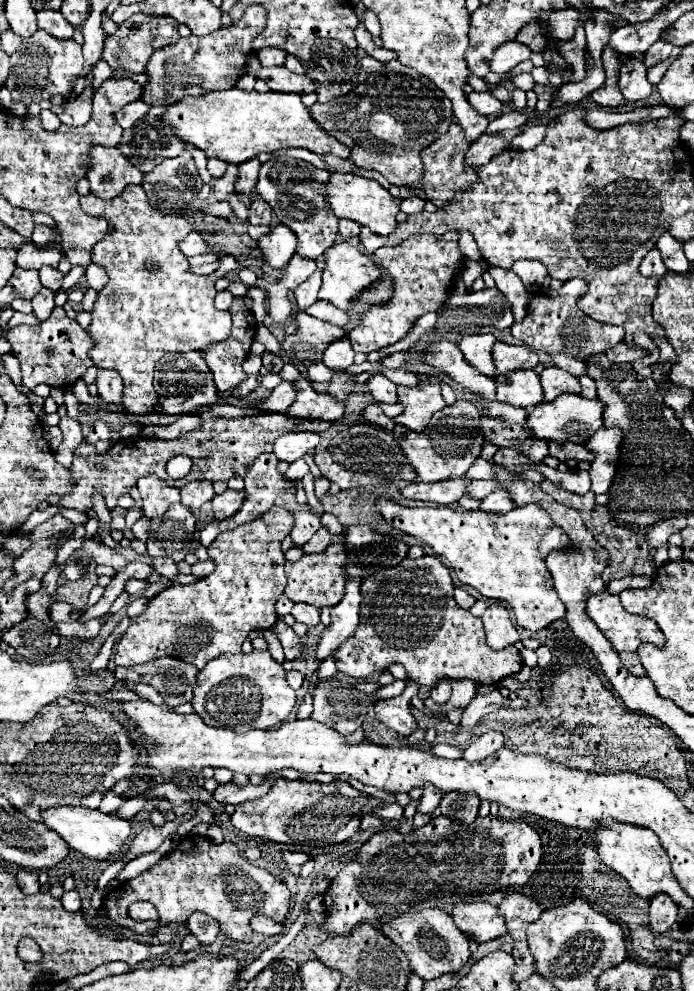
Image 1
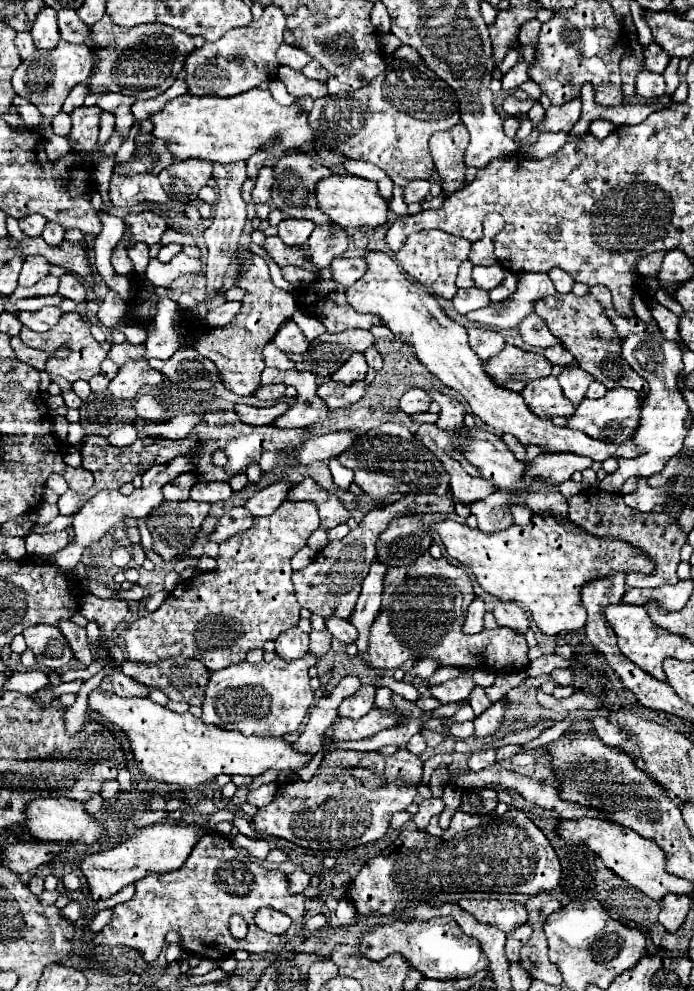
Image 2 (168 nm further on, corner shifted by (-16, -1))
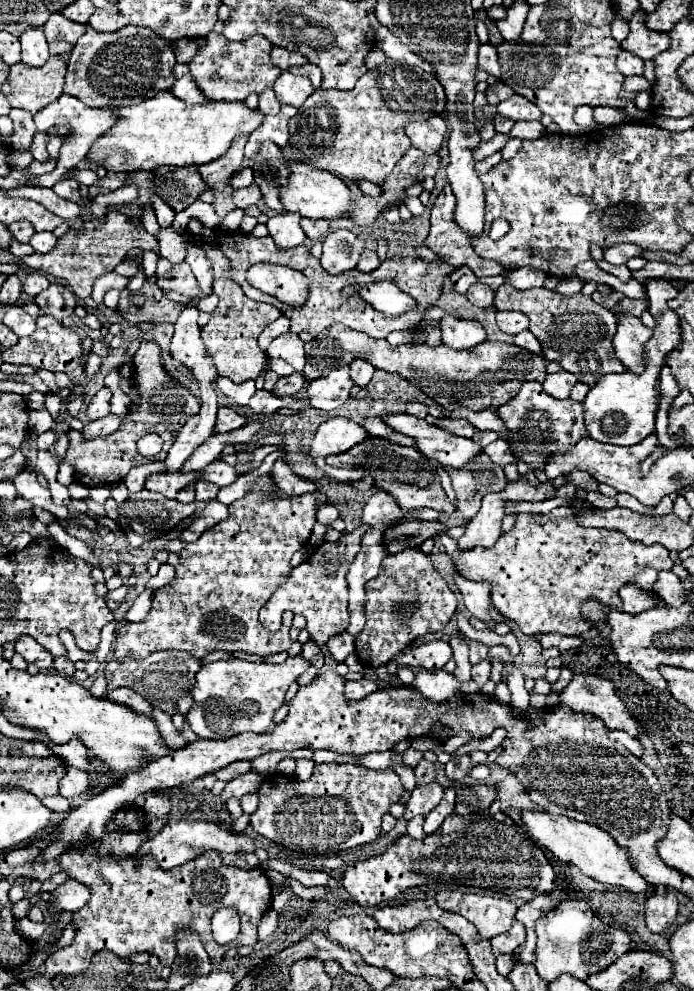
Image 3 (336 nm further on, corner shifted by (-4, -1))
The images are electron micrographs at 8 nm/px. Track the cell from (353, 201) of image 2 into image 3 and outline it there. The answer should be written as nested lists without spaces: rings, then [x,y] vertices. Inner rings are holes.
[[[288,164],[290,168],[290,178],[288,178],[288,186],[280,192],[282,204],[288,212],[298,212],[310,220],[342,220],[348,216],[350,212],[350,202],[352,202],[352,192],[350,188],[344,184],[342,178],[324,172],[324,170],[316,170],[308,164]]]

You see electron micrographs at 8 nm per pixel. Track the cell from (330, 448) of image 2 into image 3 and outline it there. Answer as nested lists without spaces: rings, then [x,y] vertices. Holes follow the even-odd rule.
[[[328,418],[320,424],[318,432],[314,434],[310,456],[312,458],[326,458],[330,454],[340,454],[356,446],[368,436],[368,432],[348,418]]]

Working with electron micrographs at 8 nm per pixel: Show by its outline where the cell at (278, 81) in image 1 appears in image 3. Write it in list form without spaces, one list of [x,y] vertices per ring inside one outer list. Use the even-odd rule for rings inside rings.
[[[282,72],[276,78],[272,88],[276,92],[276,98],[282,104],[290,104],[290,106],[296,106],[296,108],[300,108],[304,104],[304,100],[314,92],[312,82],[308,82],[308,78],[294,76],[290,72]]]

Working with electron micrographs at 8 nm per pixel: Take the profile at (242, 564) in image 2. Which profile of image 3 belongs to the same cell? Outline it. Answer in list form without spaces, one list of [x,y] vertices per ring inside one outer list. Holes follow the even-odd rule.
[[[270,476],[258,480],[252,490],[242,498],[230,504],[230,514],[224,522],[208,528],[202,538],[194,544],[186,544],[180,552],[180,564],[176,566],[176,578],[154,592],[152,610],[148,612],[146,620],[142,622],[124,622],[114,640],[114,658],[134,656],[146,658],[156,650],[186,650],[194,658],[202,660],[214,650],[228,650],[228,652],[250,652],[250,654],[274,654],[284,652],[290,648],[292,640],[288,630],[292,626],[292,612],[284,612],[282,628],[278,632],[268,632],[260,620],[258,610],[270,600],[272,592],[284,578],[288,576],[290,558],[296,550],[300,550],[312,534],[312,526],[316,524],[316,502],[324,498],[320,492],[308,492],[286,500],[266,500],[264,496],[272,492]]]

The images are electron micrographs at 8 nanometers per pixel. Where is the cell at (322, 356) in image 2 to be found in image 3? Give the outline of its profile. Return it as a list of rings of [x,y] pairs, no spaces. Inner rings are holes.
[[[334,324],[320,332],[314,340],[304,344],[306,366],[304,376],[308,380],[320,378],[326,374],[326,368],[336,368],[338,364],[350,364],[354,358],[364,358],[376,368],[386,372],[396,372],[426,396],[436,400],[448,410],[450,406],[468,406],[480,410],[484,406],[500,408],[512,396],[518,394],[524,382],[536,380],[544,382],[546,378],[546,360],[540,354],[528,354],[514,344],[504,342],[482,342],[472,350],[452,350],[448,346],[430,348],[430,346],[390,346],[386,340],[374,340],[364,332],[346,328],[344,324]]]

